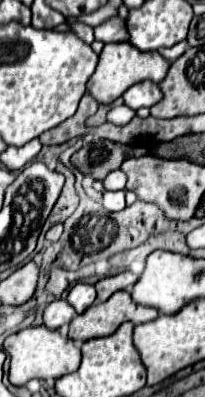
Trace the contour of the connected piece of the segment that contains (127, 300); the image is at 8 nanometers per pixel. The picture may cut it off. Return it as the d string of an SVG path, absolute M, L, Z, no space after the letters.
M119 291L115 293L115 297L109 297L105 303L91 305L85 313L77 315L71 321L69 337L75 341L105 337L105 335L111 335L125 321L131 321L137 325L137 323L153 321L157 315L159 315L157 309L137 305L133 303L127 291Z

